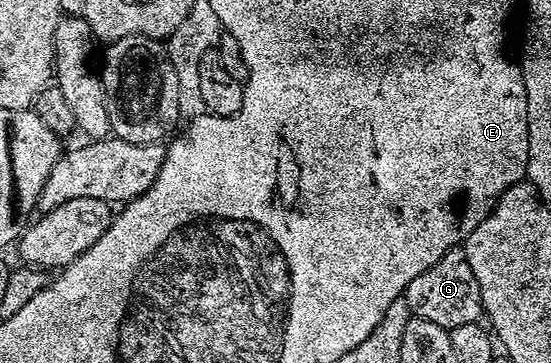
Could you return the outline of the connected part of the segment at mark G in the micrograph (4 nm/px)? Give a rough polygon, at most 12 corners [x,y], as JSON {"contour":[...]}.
{"contour":[[460,246],[407,285],[414,316],[445,328],[483,315]]}

